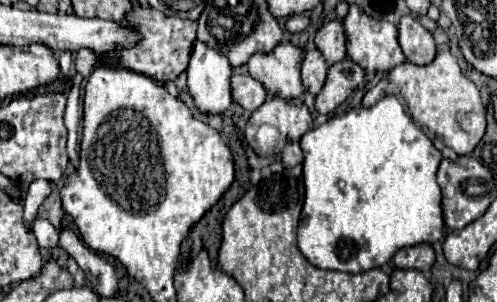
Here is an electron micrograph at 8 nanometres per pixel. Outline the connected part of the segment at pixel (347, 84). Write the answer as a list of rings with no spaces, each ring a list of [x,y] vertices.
[[[349,58],[335,62],[329,66],[327,82],[323,90],[315,98],[315,108],[319,114],[331,114],[337,106],[341,106],[351,92],[365,80],[365,70]]]

